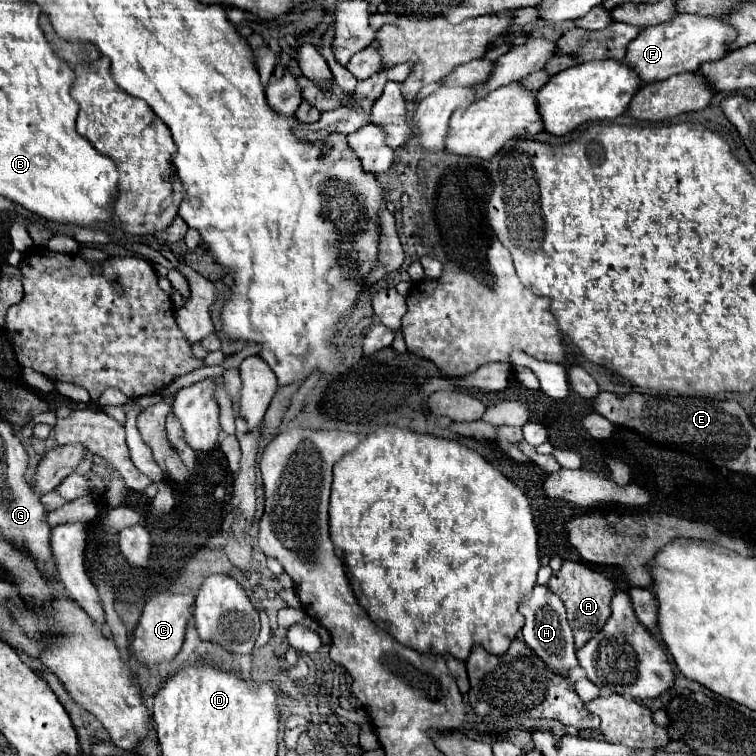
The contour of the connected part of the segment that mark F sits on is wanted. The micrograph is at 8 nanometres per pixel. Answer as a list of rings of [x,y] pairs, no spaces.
[[[676,15],[668,23],[642,29],[640,37],[636,37],[628,45],[624,63],[630,65],[638,73],[642,83],[662,81],[672,75],[698,71],[698,65],[706,61],[722,59],[728,53],[726,45],[732,43],[734,37],[736,37],[736,31],[730,25],[722,23],[718,17]]]

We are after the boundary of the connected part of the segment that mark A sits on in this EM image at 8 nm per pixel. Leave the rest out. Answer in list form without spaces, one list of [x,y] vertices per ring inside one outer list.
[[[564,561],[562,569],[550,577],[548,587],[550,587],[552,593],[556,593],[564,601],[564,605],[568,609],[568,623],[570,623],[570,627],[574,631],[576,647],[580,649],[608,621],[608,617],[610,617],[610,599],[612,599],[612,593],[616,591],[614,583],[608,577],[604,577],[602,573],[590,569],[584,563]]]

